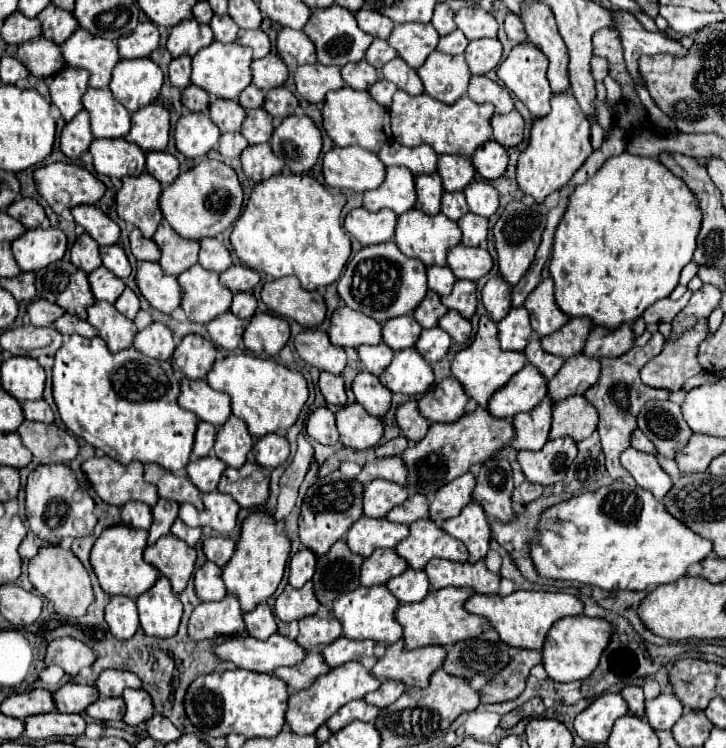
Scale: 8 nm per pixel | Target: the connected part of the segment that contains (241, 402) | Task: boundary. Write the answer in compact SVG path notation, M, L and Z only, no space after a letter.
M235 354L217 360L207 374L207 382L211 388L231 396L233 414L247 424L251 436L255 438L289 430L297 422L301 408L309 396L307 382L301 372L289 370L275 360L263 360L249 354Z

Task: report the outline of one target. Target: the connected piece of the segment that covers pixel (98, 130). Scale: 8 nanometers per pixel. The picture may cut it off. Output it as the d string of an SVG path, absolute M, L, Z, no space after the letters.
M89 88L83 96L83 106L91 118L91 130L95 138L121 138L131 128L131 116L119 104L109 88Z

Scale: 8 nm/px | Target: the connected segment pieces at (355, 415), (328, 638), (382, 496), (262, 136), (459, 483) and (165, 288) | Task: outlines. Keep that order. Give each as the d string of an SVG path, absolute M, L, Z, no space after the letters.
M357 402L343 406L337 412L337 430L343 446L353 450L367 450L383 438L383 422L369 416L367 410Z
M329 614L327 618L307 616L299 620L299 636L295 638L305 650L311 650L315 644L331 644L341 636L339 620Z
M377 478L365 486L363 510L371 518L383 518L393 506L403 504L405 500L407 500L405 486L385 480L385 478Z
M263 108L249 110L247 116L245 116L245 120L243 120L241 134L245 136L245 140L251 146L253 144L269 142L271 140L271 134L273 134L273 118Z
M467 472L455 478L451 484L439 488L439 492L435 492L435 498L431 502L431 520L447 520L457 516L461 508L465 508L473 500L471 496L473 488L475 488L473 472Z
M143 262L137 270L137 288L145 300L159 312L171 314L181 304L177 276L167 276L157 262Z

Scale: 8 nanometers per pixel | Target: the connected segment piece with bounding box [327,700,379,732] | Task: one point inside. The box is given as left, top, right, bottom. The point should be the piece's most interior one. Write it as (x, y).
(358, 709)

